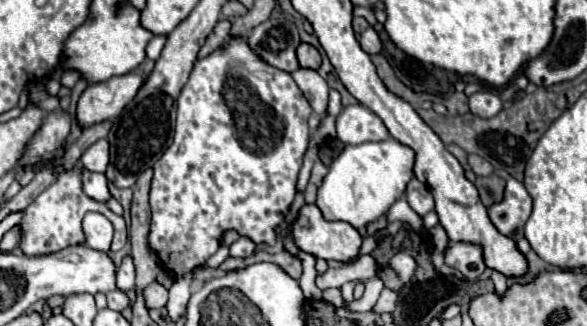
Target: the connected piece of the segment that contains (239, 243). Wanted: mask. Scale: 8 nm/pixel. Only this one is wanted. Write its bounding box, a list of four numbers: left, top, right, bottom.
[230,236,256,256]

